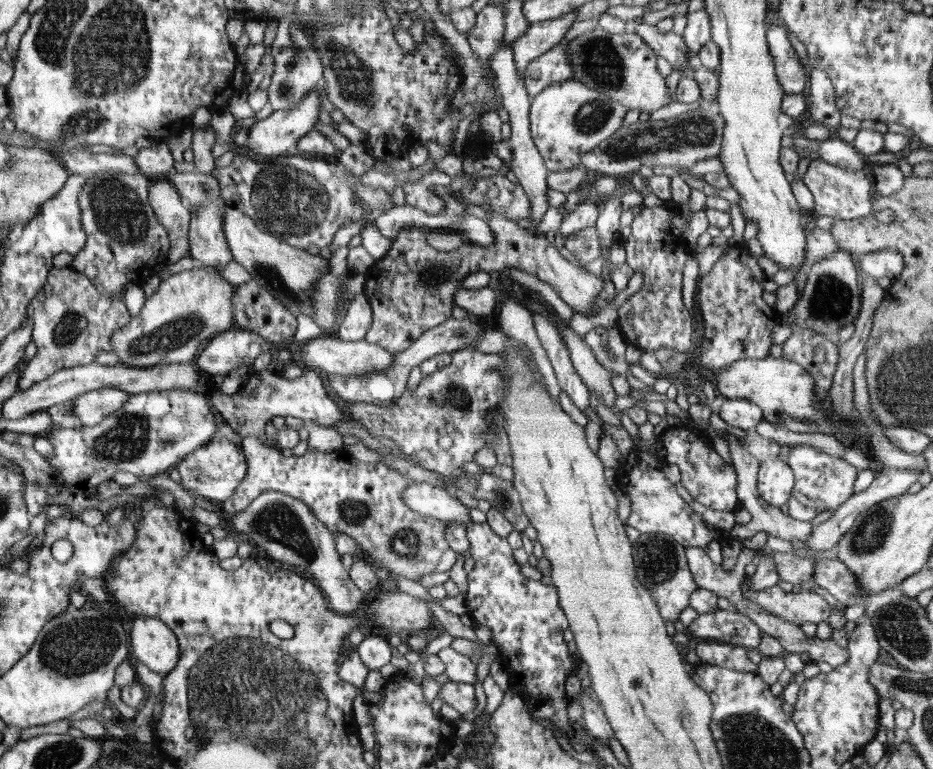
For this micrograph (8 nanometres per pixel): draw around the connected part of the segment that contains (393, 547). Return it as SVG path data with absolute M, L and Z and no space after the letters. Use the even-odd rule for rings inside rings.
M256 437L241 439L244 446L245 459L248 461L248 474L237 487L234 495L222 504L222 514L231 518L232 514L243 511L258 497L270 490L282 492L284 496L292 496L302 500L306 506L321 520L335 535L336 531L352 537L370 555L366 561L371 567L380 566L391 573L386 576L386 582L391 585L393 574L402 574L410 580L419 581L425 574L434 574L450 571L457 561L457 552L450 548L445 537L447 523L434 517L422 516L402 502L402 493L413 482L410 477L402 475L396 469L384 463L366 463L353 457L348 451L310 451L302 456L282 455L280 449L275 449L262 443Z

